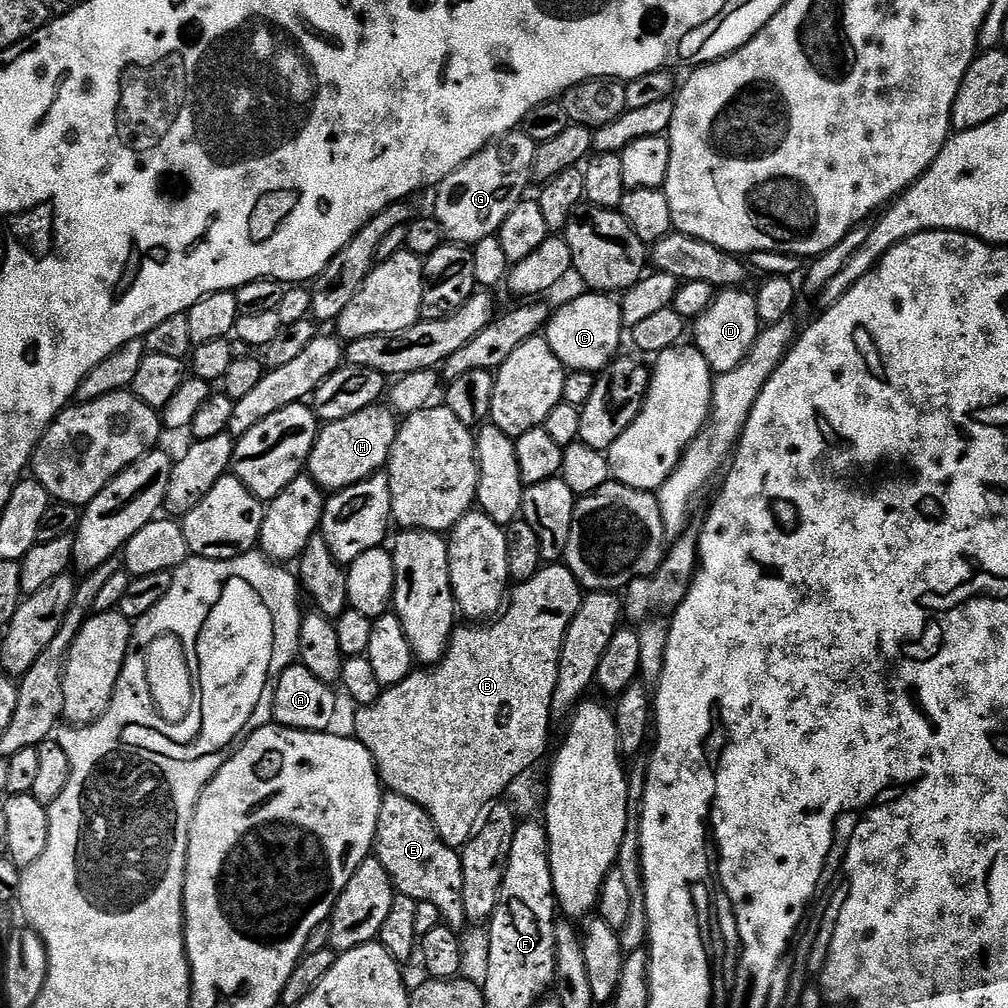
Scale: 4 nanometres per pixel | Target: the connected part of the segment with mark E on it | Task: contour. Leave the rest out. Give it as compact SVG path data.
M388 794L381 799L376 823L374 855L386 866L392 887L401 896L430 902L440 911L440 918L449 928L463 929L466 924L462 906L462 866L457 849L451 848L434 830L434 822L410 798Z

